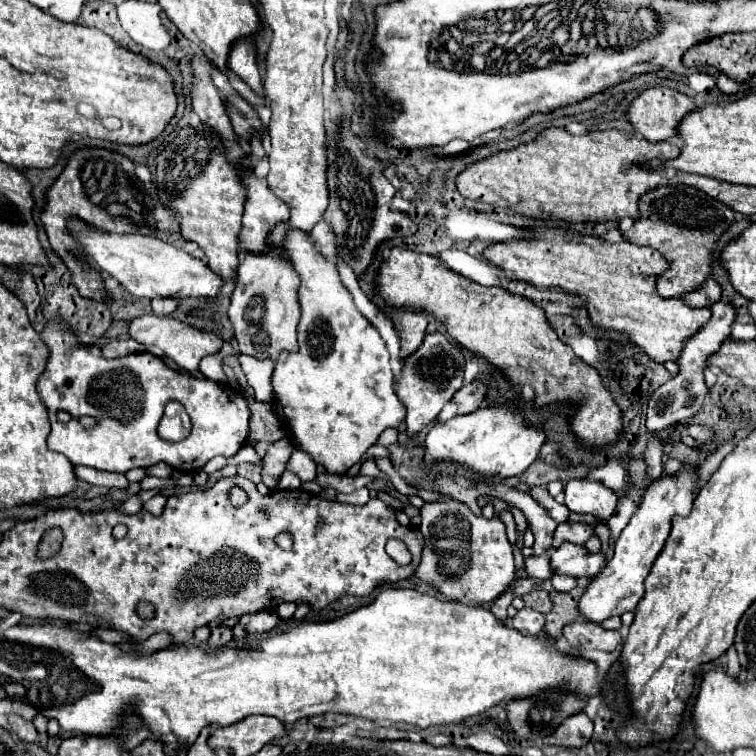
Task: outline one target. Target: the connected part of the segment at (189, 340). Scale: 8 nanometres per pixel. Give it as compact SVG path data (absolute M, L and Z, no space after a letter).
M141 316L141 318L135 318L131 324L129 324L129 336L141 344L145 344L149 350L151 348L159 348L163 350L171 360L175 360L181 368L189 370L189 372L197 372L199 370L199 362L201 358L209 356L209 354L217 354L223 346L223 338L217 336L215 332L203 332L199 328L193 328L185 322L179 322L175 318L169 318L169 316Z

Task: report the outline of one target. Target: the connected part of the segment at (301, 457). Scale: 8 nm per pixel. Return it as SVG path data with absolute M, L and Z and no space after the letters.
M293 450L293 456L287 464L287 470L297 474L301 478L302 482L313 481L317 476L317 466L313 462L312 458L309 458L309 454L301 452L301 450Z

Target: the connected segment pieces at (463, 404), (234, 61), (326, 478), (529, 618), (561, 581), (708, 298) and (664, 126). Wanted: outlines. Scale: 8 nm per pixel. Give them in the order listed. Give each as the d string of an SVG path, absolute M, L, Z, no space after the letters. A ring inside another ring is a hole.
M473 380L471 384L465 384L465 386L455 394L455 400L457 400L457 404L459 404L457 414L469 414L469 412L477 410L477 408L483 404L485 394L487 394L485 382Z
M247 40L237 42L237 46L231 50L231 56L229 56L229 68L241 80L245 80L245 84L249 84L257 94L263 94L261 76L259 76L259 68L257 68L257 54L255 54L253 42L247 42Z
M319 474L317 476L317 482L319 484L325 484L327 488L333 488L337 492L343 492L343 494L351 494L359 488L363 488L363 482L373 482L373 478L367 478L367 476L339 476L339 474Z
M523 608L511 618L511 628L519 630L523 634L531 634L531 636L541 634L543 626L545 626L545 614L535 612L531 608Z
M555 574L555 576L551 578L551 584L553 584L553 588L555 588L555 590L559 590L559 592L569 592L569 590L573 590L573 588L577 586L577 580L575 580L575 578L571 578L571 576Z
M709 278L699 290L683 294L683 300L691 308L709 308L721 300L721 286L713 278Z
M649 88L637 96L629 106L629 122L635 132L643 134L649 142L665 142L677 136L679 122L697 110L697 104L671 88Z

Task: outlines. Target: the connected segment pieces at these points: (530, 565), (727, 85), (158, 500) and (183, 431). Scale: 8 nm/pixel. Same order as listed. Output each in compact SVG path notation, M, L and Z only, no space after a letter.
M549 552L541 554L541 556L531 556L531 558L525 558L525 570L531 578L539 578L539 580L549 580L555 570L551 570L551 556Z
M719 74L717 76L717 88L723 92L723 94L737 94L741 90L741 84L737 84L735 80Z
M157 494L143 504L143 509L151 512L155 516L159 516L163 511L166 500L167 498L165 498L161 494Z
M169 402L159 424L159 436L163 440L183 440L191 432L191 420L179 402Z

